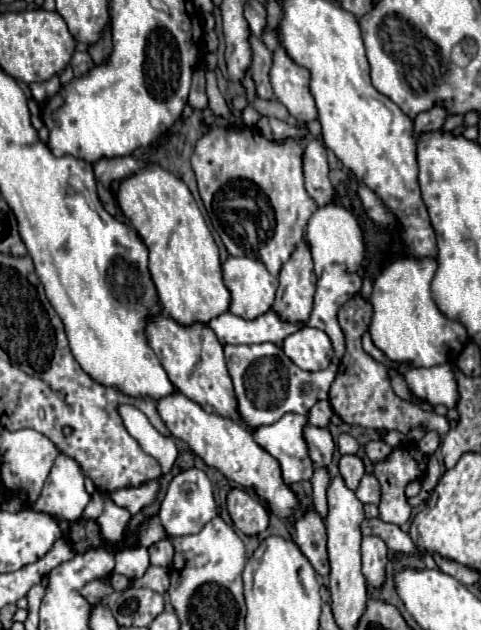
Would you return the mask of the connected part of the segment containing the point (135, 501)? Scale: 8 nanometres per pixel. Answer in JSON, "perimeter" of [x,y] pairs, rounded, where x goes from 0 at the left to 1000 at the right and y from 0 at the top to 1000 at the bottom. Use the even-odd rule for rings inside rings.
{"perimeter":[[[316,762],[316,765],[304,765],[287,775],[258,775],[258,778],[241,778],[229,784],[229,790],[254,803],[254,806],[266,806],[274,816],[291,813],[299,803],[316,800],[320,790],[324,790],[324,781],[328,781],[328,762]]]}

